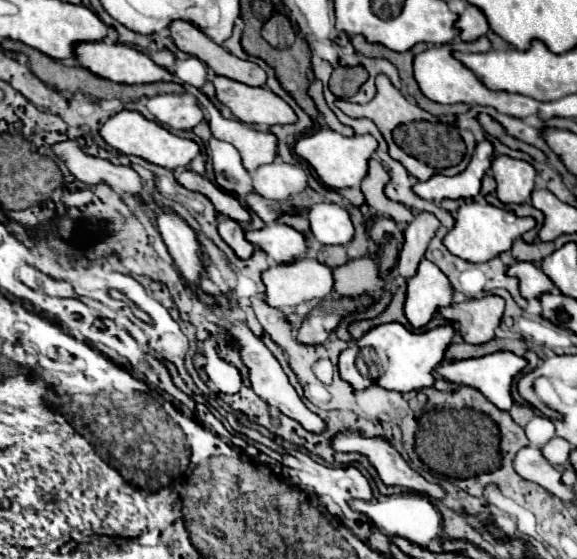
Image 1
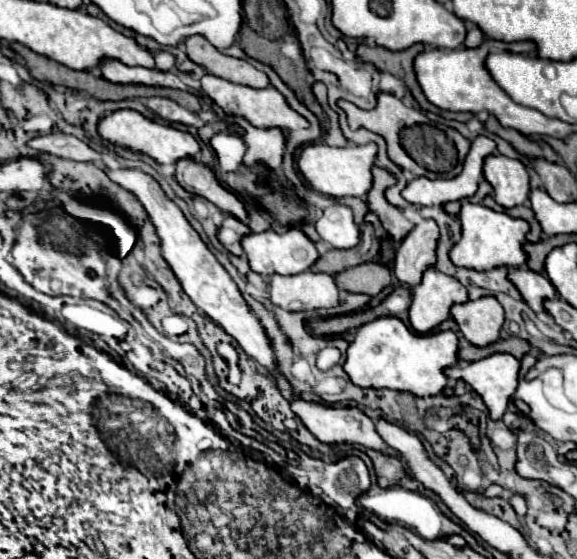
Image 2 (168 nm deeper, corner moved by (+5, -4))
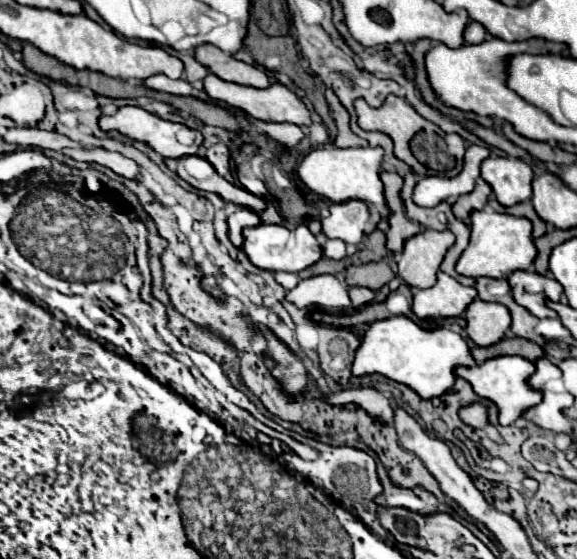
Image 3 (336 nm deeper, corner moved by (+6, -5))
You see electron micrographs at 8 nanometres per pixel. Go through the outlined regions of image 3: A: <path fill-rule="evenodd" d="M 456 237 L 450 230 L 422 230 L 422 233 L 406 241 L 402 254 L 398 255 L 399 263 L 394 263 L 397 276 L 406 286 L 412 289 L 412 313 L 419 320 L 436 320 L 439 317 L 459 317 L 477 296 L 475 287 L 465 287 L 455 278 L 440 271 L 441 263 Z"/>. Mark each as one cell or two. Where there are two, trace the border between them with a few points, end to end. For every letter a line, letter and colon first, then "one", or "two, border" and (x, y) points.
A: two, border (439, 270), (431, 286), (412, 289)

